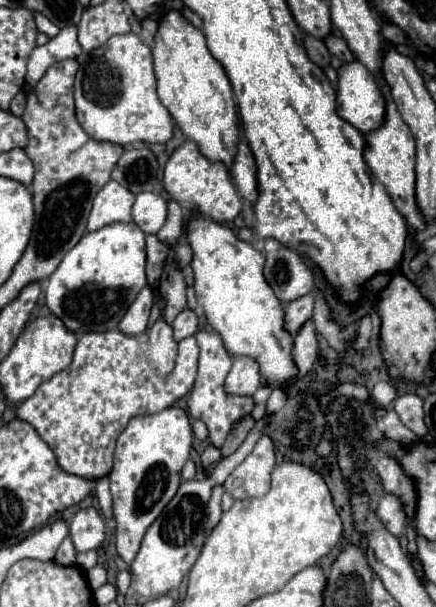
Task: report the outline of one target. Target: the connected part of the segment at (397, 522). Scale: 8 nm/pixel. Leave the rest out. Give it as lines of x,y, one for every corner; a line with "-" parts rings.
384,495
378,503
376,509
378,519
382,521
382,525
386,527
386,531
390,531
394,537
400,537
404,533
404,523
406,523
406,515
402,511
400,499
394,495

